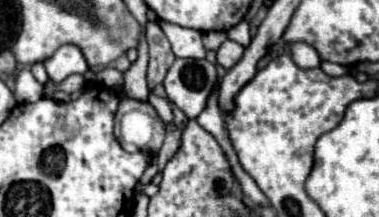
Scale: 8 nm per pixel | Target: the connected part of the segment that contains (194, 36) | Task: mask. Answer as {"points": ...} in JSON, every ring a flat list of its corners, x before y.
{"points":[[160,25,164,35,168,37,172,51,176,57,190,57,190,59,204,59,206,49,202,45,202,35,196,29,186,29,180,25]]}

